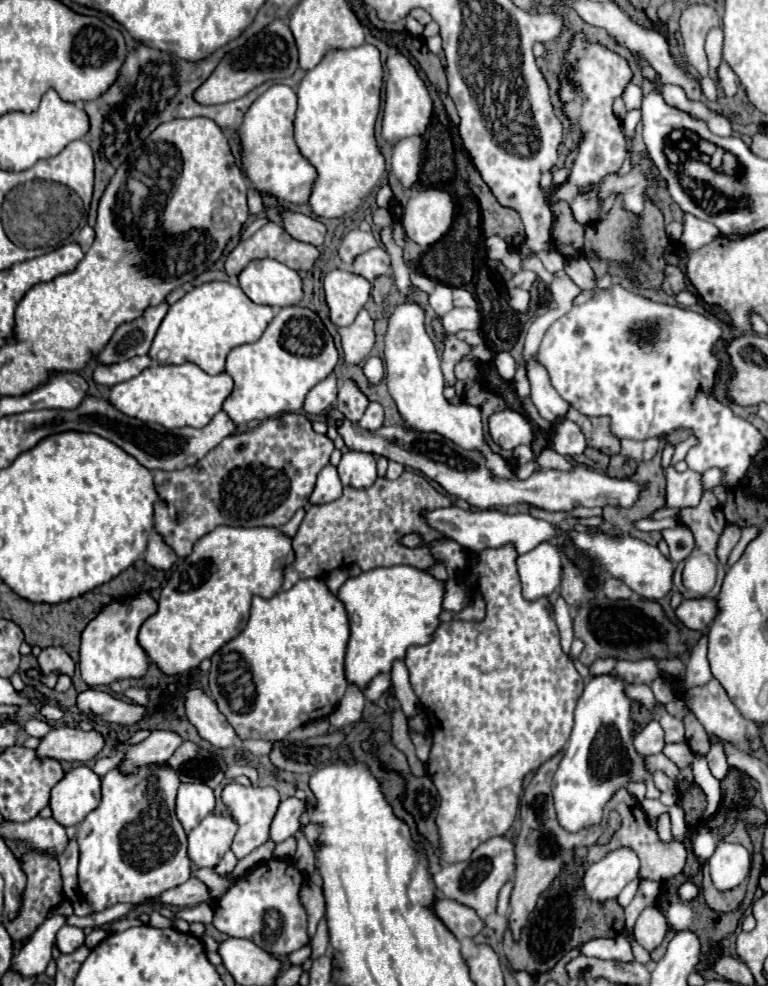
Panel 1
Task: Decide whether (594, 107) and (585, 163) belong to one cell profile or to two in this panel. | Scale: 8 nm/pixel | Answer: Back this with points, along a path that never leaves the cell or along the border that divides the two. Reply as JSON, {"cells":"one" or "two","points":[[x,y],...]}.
{"cells":"one","points":[[593,135]]}

